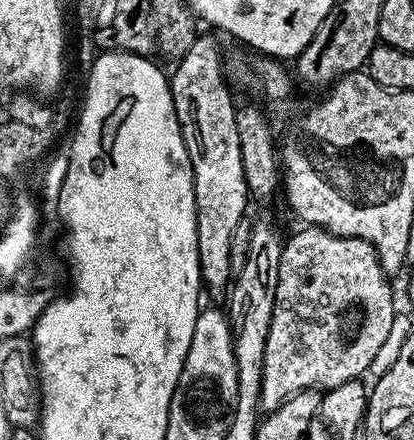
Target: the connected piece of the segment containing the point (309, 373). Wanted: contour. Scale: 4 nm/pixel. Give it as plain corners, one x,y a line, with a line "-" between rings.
302,227
299,233
285,238
280,255
280,271
276,279
276,303
272,307
272,323
268,327
268,343
264,343
264,379
262,380
261,408
266,411
279,409
290,397
297,393
303,393
306,389
325,391
340,387
340,383
361,378
370,368
372,359
380,351
384,339
388,339
388,331
392,331
392,323
396,316
394,310
394,293
390,290
391,278
382,270
382,264
378,258
378,252
372,243
355,237
338,237
326,229
317,227

